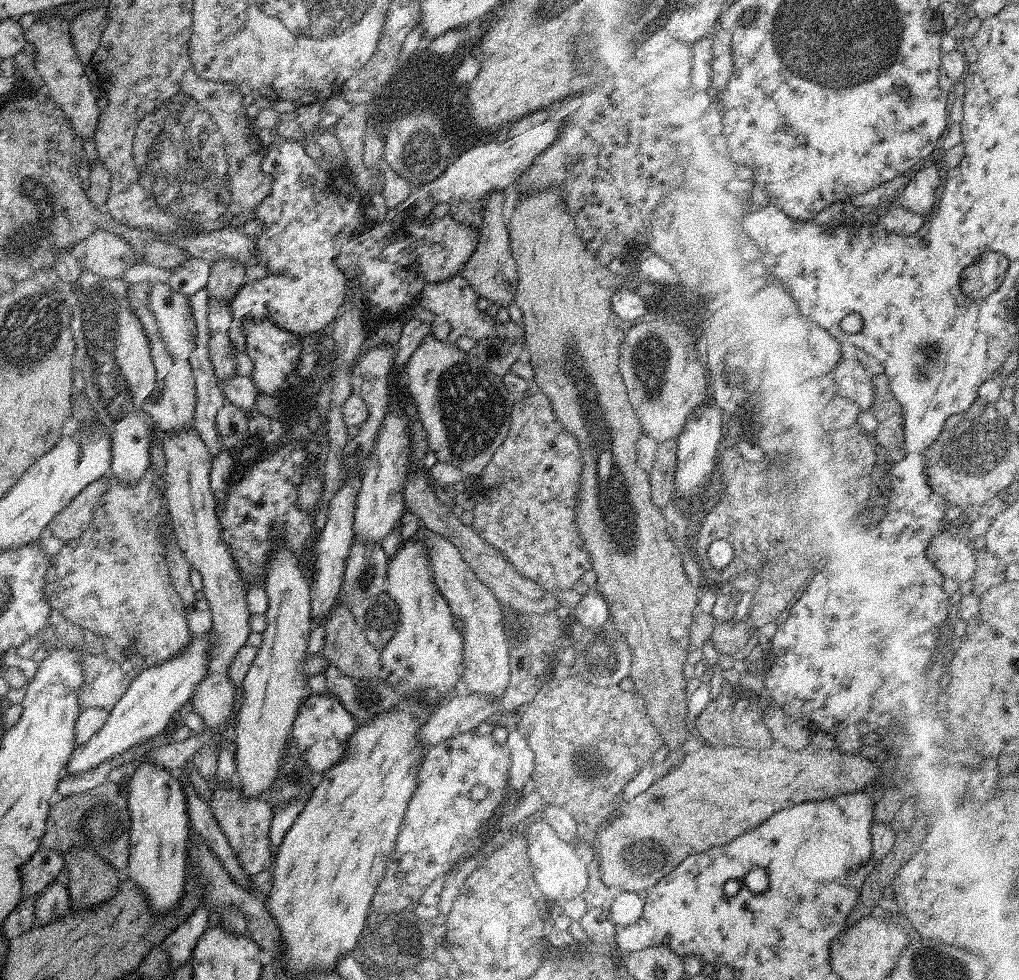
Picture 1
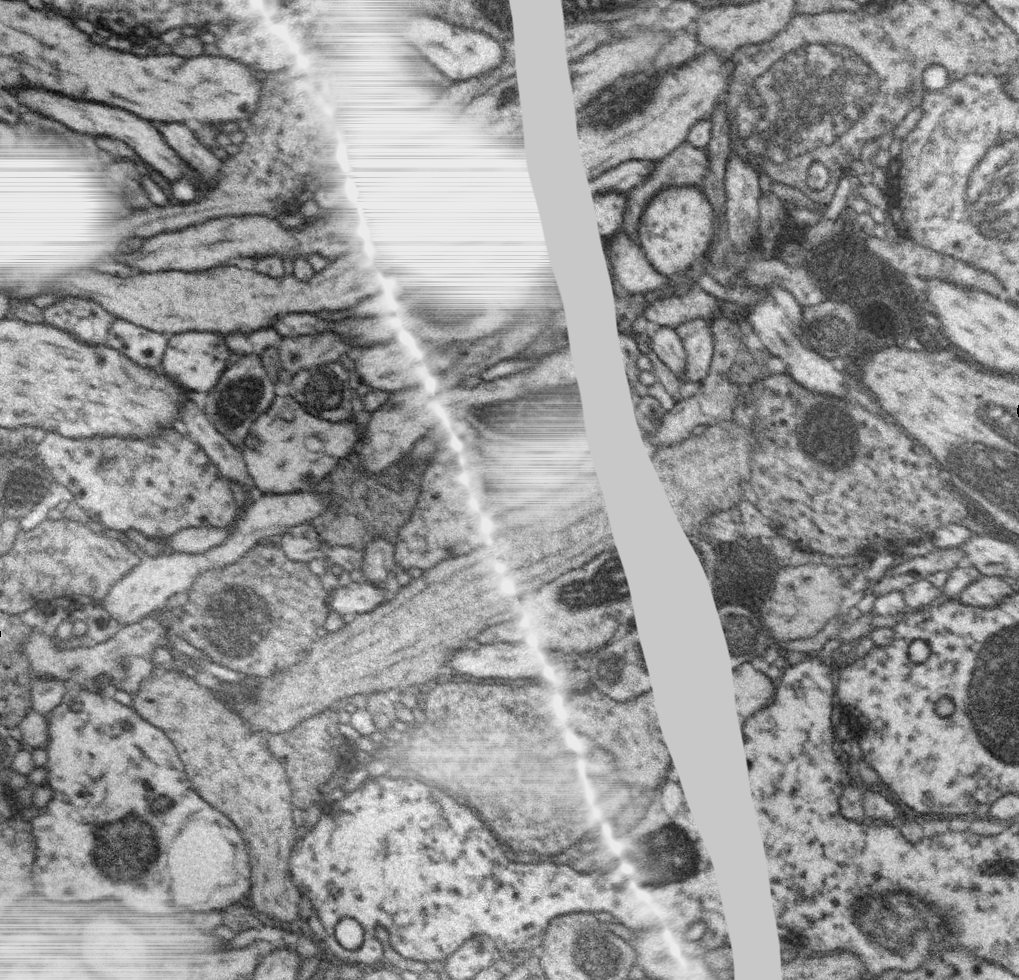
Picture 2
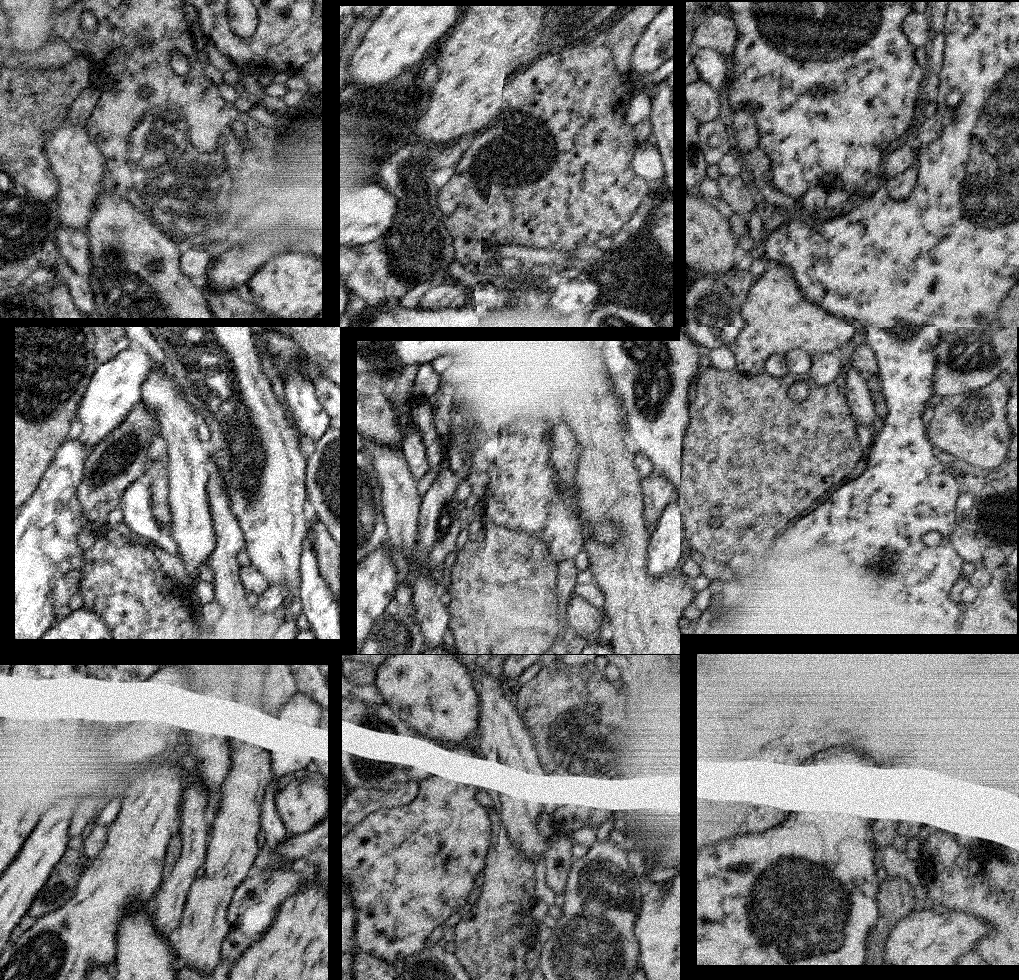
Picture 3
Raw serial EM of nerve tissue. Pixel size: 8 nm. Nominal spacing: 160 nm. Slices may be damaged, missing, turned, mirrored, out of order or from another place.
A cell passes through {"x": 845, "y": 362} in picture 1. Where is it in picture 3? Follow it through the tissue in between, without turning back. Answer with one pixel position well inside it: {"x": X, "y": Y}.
{"x": 857, "y": 395}

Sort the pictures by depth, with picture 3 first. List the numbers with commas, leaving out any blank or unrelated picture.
3, 2, 1

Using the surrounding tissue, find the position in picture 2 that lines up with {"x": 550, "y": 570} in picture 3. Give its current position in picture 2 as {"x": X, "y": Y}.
{"x": 400, "y": 541}

